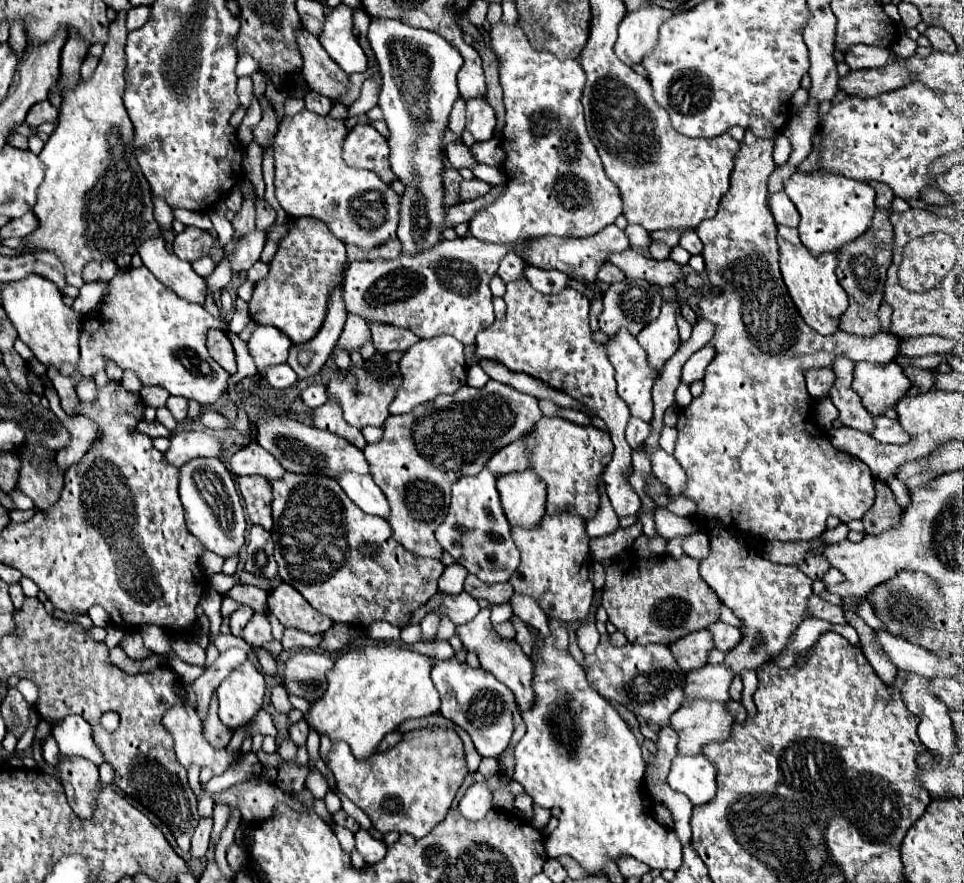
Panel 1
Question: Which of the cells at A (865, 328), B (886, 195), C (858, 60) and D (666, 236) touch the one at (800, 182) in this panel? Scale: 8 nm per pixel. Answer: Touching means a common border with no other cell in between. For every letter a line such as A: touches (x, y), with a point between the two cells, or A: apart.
A: touches (862, 234)
B: touches (875, 193)
C: apart
D: apart

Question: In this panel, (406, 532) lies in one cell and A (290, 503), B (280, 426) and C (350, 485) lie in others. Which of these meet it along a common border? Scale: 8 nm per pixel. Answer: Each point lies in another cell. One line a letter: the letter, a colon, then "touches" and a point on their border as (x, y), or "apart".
A: touches (403, 545)
B: touches (366, 461)
C: touches (382, 493)

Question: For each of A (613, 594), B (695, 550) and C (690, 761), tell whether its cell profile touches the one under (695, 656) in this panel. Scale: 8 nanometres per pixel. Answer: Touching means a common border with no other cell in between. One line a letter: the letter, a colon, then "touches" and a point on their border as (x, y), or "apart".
A: touches (687, 635)
B: apart
C: apart

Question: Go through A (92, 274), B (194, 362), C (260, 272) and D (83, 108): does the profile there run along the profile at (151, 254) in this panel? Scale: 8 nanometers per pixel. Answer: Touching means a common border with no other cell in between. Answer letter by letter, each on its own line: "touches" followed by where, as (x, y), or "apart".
A: apart
B: touches (169, 287)
C: apart
D: touches (145, 241)

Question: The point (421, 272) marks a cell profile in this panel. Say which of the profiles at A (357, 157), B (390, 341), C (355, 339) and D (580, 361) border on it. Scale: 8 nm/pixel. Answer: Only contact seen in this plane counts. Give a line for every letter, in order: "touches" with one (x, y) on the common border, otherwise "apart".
A: apart
B: touches (395, 325)
C: touches (358, 316)
D: touches (483, 329)

